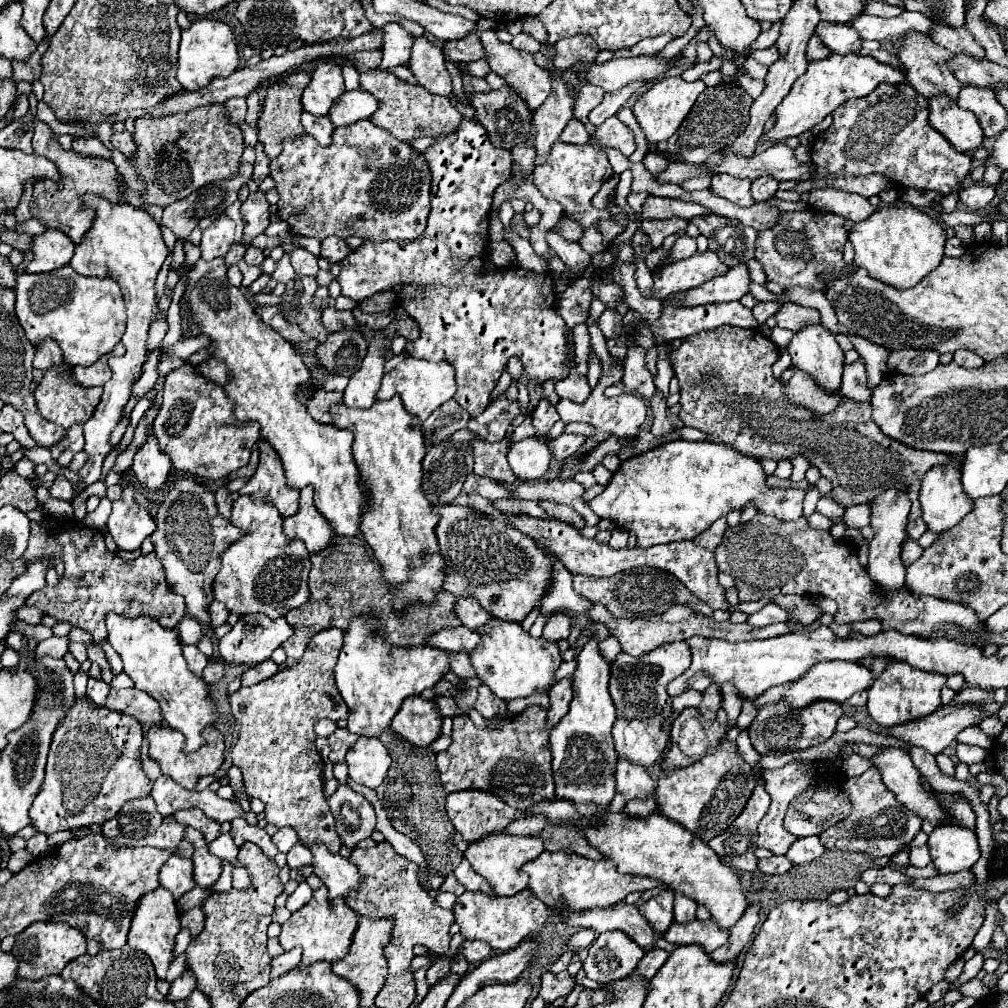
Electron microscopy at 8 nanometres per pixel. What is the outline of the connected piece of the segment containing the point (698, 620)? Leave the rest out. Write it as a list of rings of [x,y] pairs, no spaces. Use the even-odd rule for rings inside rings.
[[[594,605],[594,611],[590,611],[590,615],[594,615],[594,621],[602,621],[610,627],[610,633],[618,637],[618,641],[622,643],[622,651],[626,651],[632,657],[640,657],[644,653],[650,653],[654,647],[662,645],[662,643],[672,643],[672,641],[686,641],[688,637],[694,635],[702,635],[702,637],[716,637],[716,639],[724,639],[730,643],[740,643],[740,641],[750,641],[750,639],[768,639],[772,635],[782,635],[782,633],[790,633],[790,627],[786,623],[780,625],[766,625],[766,627],[752,627],[748,623],[740,623],[734,625],[730,621],[724,623],[716,623],[712,617],[704,617],[696,611],[692,611],[690,607],[684,605],[674,605],[670,607],[666,613],[662,615],[654,615],[648,619],[614,619],[602,605]]]

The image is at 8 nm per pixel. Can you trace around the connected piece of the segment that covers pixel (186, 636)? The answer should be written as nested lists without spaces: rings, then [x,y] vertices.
[[[185,617],[178,627],[179,638],[184,645],[197,645],[203,635],[201,624],[192,617]]]

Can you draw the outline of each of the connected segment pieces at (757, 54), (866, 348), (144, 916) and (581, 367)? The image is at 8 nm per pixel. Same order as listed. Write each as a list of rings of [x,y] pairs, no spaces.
[[[772,45],[770,49],[764,49],[764,51],[752,51],[752,55],[750,57],[754,57],[760,65],[766,65],[766,67],[770,67],[778,57],[780,57],[780,53],[778,53],[778,49],[776,49],[776,45]]]
[[[850,335],[850,341],[854,343],[854,349],[860,353],[860,357],[866,363],[870,387],[876,387],[882,381],[884,373],[888,371],[890,351],[886,351],[884,347],[878,347],[876,343],[870,343],[868,339],[854,339],[854,335]]]
[[[158,887],[138,899],[132,925],[130,925],[130,933],[128,933],[128,945],[138,951],[144,951],[150,957],[158,979],[166,977],[168,965],[172,961],[174,937],[178,935],[178,931],[180,931],[180,919],[178,919],[178,909],[176,909],[176,903],[170,891],[166,891],[164,887]]]
[[[582,323],[582,325],[576,325],[572,329],[574,333],[574,341],[576,341],[576,361],[578,361],[578,373],[580,375],[586,375],[588,371],[588,363],[584,363],[588,359],[588,353],[590,353],[590,335],[588,335],[588,327]]]

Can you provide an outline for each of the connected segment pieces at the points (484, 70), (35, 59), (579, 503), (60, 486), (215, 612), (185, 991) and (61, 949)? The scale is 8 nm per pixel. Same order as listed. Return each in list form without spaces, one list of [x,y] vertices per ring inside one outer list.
[[[478,59],[478,61],[474,61],[474,63],[468,63],[468,71],[470,71],[470,75],[486,77],[486,75],[490,73],[490,67],[488,67],[488,63],[486,63],[484,59]]]
[[[45,37],[44,41],[36,47],[34,55],[28,57],[26,61],[12,61],[12,69],[14,69],[14,75],[12,75],[12,77],[14,77],[14,81],[28,81],[28,83],[32,83],[34,79],[40,77],[40,71],[42,71],[42,67],[40,67],[40,57],[42,57],[42,53],[46,51],[48,41],[50,41],[50,39]]]
[[[516,479],[514,483],[514,493],[520,499],[548,499],[548,501],[556,501],[556,503],[566,503],[570,505],[574,511],[578,511],[584,519],[586,525],[596,525],[600,519],[590,511],[590,507],[580,499],[584,487],[576,481],[562,481],[562,479],[554,479],[546,485],[526,485],[520,479]]]
[[[56,477],[54,485],[50,487],[50,495],[72,503],[72,499],[74,499],[74,489],[72,489],[72,485],[70,485],[70,481],[68,481],[66,477]]]
[[[214,601],[214,603],[208,607],[208,613],[210,613],[210,627],[212,627],[212,629],[218,627],[218,625],[222,625],[222,623],[226,623],[226,619],[228,619],[226,607],[222,607],[222,603],[218,603],[218,601]]]
[[[188,969],[188,971],[184,971],[178,979],[172,981],[170,991],[168,991],[168,995],[166,995],[166,1001],[172,1001],[172,1003],[174,1003],[174,1001],[180,1001],[180,999],[188,999],[194,989],[196,989],[196,977],[194,977],[194,973]]]
[[[36,921],[26,927],[14,943],[12,955],[18,959],[20,977],[38,981],[48,975],[60,975],[68,961],[86,953],[86,935],[82,931],[70,927],[68,923],[52,923],[52,921]]]

